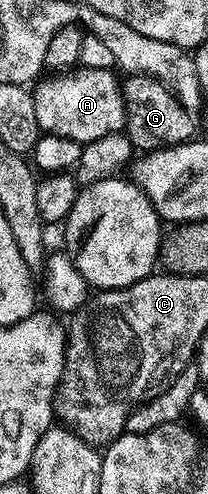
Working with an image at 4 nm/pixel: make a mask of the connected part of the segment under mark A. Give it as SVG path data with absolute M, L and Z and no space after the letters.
M78 67L73 71L52 75L48 81L39 80L33 86L32 94L36 123L39 124L41 132L51 137L67 137L83 143L104 139L104 135L123 132L128 125L126 101L122 98L119 78L114 78L114 75L108 69Z

